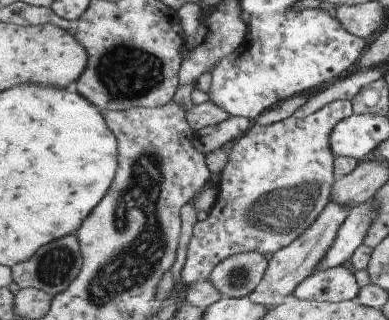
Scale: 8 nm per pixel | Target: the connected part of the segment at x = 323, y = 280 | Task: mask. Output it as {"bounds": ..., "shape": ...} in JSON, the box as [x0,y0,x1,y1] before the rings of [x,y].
{"bounds":[293,266,360,303],"shape":[[[340,266],[315,272],[293,293],[301,300],[340,303],[357,300],[360,286],[350,270]]]}

